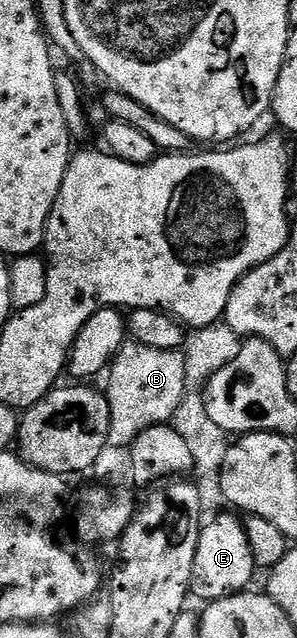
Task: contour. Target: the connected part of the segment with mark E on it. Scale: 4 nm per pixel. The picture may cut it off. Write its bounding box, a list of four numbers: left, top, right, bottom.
[190,512,257,600]

